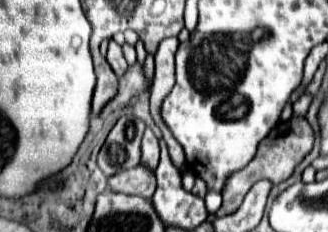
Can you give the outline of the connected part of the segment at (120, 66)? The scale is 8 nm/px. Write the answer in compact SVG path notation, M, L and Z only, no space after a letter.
M110 41L110 45L108 45L108 55L106 55L106 59L108 59L112 71L114 71L118 77L124 75L124 71L128 69L128 63L126 63L126 59L124 59L124 55L122 55L122 47L120 47L118 43L114 43L114 41Z

